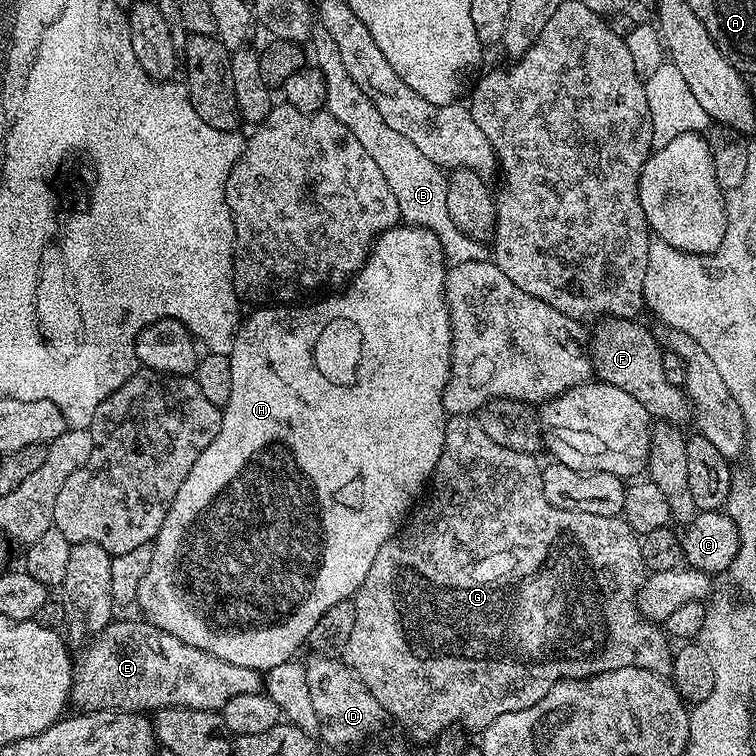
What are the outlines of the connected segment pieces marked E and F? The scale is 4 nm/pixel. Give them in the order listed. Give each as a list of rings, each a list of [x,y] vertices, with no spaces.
[[[143,618],[137,620],[113,619],[103,633],[91,641],[92,644],[81,656],[75,657],[72,665],[72,699],[80,710],[119,710],[121,712],[155,713],[162,708],[193,708],[207,712],[220,712],[238,694],[258,694],[262,691],[261,673],[246,666],[234,666],[222,658],[214,658],[198,646],[190,646],[174,634],[155,628]]]
[[[617,316],[601,319],[596,333],[590,340],[590,355],[594,372],[603,383],[618,386],[618,390],[626,390],[633,398],[638,398],[642,406],[646,406],[648,415],[660,422],[684,426],[690,420],[690,401],[683,387],[672,386],[666,382],[663,368],[662,347],[658,336],[655,336],[639,319],[623,320]]]

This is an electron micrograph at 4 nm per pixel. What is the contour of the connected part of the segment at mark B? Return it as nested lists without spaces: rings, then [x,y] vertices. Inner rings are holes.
[[[316,34],[311,37],[310,44],[316,47],[315,67],[326,78],[327,112],[338,118],[342,126],[349,128],[358,138],[358,142],[366,146],[370,158],[378,162],[378,170],[382,170],[386,186],[390,186],[390,190],[394,190],[394,198],[398,198],[401,221],[413,228],[430,230],[434,238],[438,238],[445,261],[449,265],[489,259],[489,249],[481,241],[462,234],[454,218],[450,218],[450,209],[446,206],[448,177],[445,169],[426,158],[409,139],[386,126],[368,95],[356,85],[354,78],[346,70],[346,62],[342,62],[342,54],[338,52],[338,46],[334,46],[334,38],[327,34]]]

